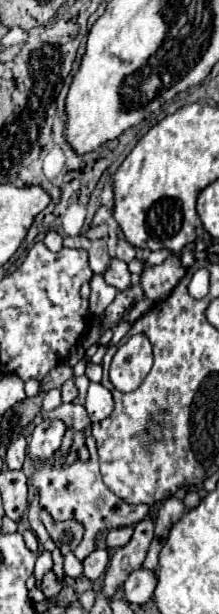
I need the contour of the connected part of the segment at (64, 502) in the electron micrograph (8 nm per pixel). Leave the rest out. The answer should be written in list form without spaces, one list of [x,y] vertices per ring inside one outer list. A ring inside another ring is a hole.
[[[87,438],[87,448],[89,448],[89,460],[87,462],[73,462],[71,466],[51,466],[43,464],[41,468],[35,470],[31,484],[37,488],[41,496],[41,506],[49,510],[49,514],[55,520],[71,520],[75,518],[85,526],[85,536],[81,544],[75,548],[75,556],[79,560],[85,560],[89,552],[95,550],[95,536],[101,528],[119,528],[131,526],[143,520],[149,514],[149,506],[145,504],[127,504],[121,502],[101,480],[99,472],[99,458],[97,458],[97,448],[95,448],[95,438]],[[121,518],[121,520],[119,520]]]

